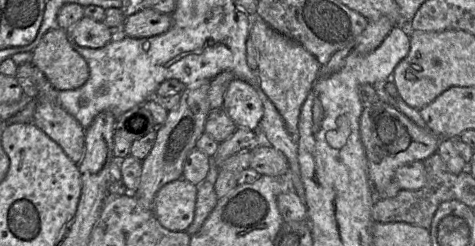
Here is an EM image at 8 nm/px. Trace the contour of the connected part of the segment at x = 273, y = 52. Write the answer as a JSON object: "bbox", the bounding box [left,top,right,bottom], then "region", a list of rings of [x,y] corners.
{"bbox":[249,16,321,141],"region":[[[251,16],[249,36],[259,51],[258,77],[262,90],[275,105],[293,141],[299,141],[299,116],[321,64],[300,43],[272,29],[260,16]]]}

